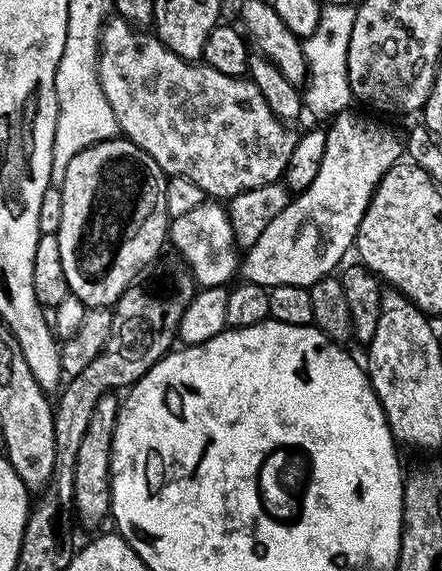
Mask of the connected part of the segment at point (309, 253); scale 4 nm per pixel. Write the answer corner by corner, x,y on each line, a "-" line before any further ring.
347,109
331,119
332,127
326,130
326,156
322,156
322,165
318,167
318,176
314,176
314,184
299,191
286,204
286,208
278,212
270,224
266,224
266,232
262,232
258,241
245,251
240,262
243,281
258,282
260,287
268,289
282,284
309,287
331,275
344,254
351,251
376,185
384,179
389,168
402,158
401,135
399,138
390,127
372,118
352,113
351,109

